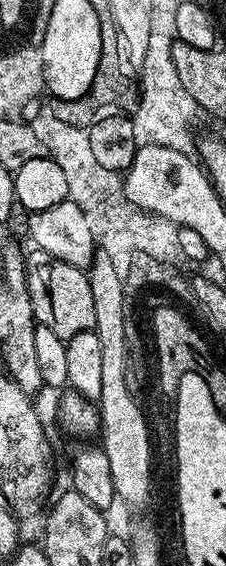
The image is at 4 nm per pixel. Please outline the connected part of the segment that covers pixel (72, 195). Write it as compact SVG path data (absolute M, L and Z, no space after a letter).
M47 112L43 116L30 119L30 126L39 138L43 139L44 147L49 151L64 173L68 183L68 199L77 203L86 210L92 210L99 202L111 196L119 196L123 188L123 182L116 171L111 171L97 164L94 157L87 156L87 152L79 152L77 148L87 148L90 146L88 129L79 127L73 130L73 125L65 124L53 112Z

